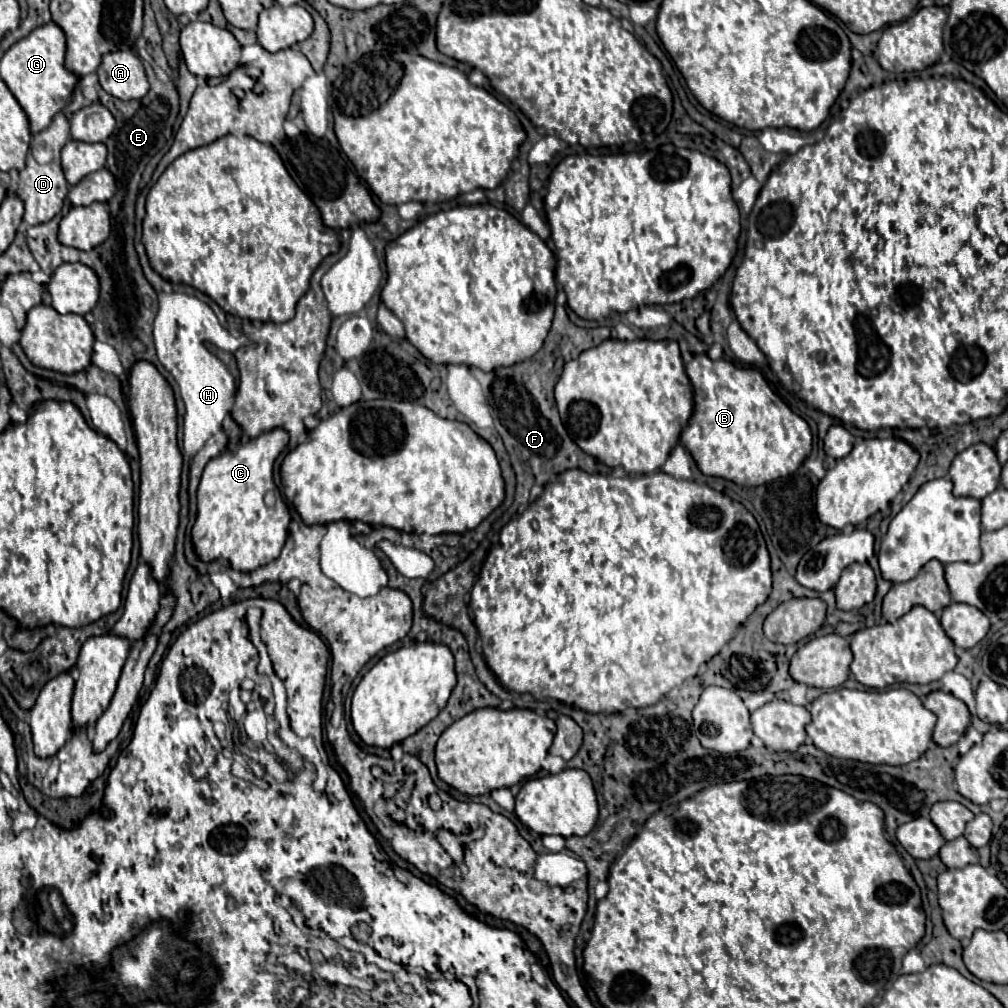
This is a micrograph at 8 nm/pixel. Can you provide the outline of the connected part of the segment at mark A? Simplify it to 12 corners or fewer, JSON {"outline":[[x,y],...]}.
{"outline":[[132,51],[102,55],[102,89],[122,101],[148,93],[146,71]]}

